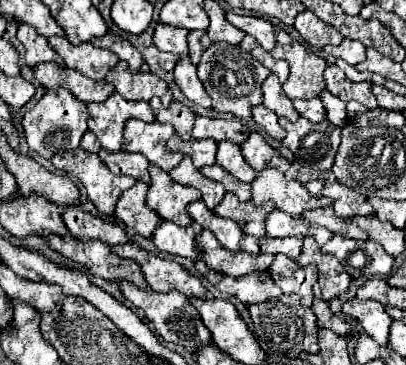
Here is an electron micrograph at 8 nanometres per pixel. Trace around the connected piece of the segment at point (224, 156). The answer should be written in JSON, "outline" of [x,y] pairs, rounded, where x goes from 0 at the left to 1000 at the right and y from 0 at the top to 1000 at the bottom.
{"outline":[[[542,389],[537,395],[532,444],[547,460],[557,460],[576,488],[586,488],[591,499],[621,504],[631,488],[631,471],[616,460],[616,449],[606,449],[601,427],[591,422],[591,400],[576,389]]]}

